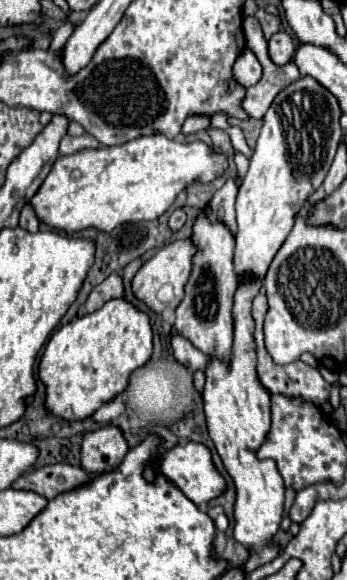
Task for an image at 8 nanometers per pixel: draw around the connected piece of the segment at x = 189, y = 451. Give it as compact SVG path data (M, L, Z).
M189 442L185 446L175 446L173 450L167 450L161 456L159 472L165 474L169 480L173 480L181 488L181 492L189 500L193 500L197 506L203 504L203 502L211 502L211 500L219 498L227 488L225 478L219 474L219 470L213 464L211 450L205 444L199 444L199 442Z

